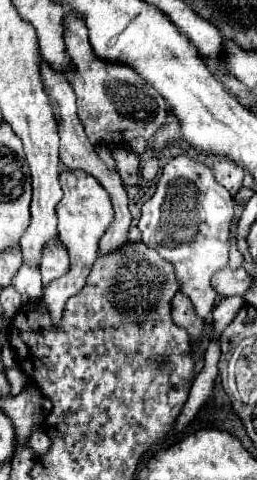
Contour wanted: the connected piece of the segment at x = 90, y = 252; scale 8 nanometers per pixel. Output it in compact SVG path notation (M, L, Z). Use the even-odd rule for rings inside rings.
M74 170L72 174L76 176L76 184L74 186L70 186L66 182L66 178L62 176L64 196L62 196L58 208L56 208L56 214L58 214L58 236L60 236L62 244L68 248L70 266L72 268L70 268L70 272L66 276L62 276L62 278L43 286L42 299L48 308L48 314L50 314L52 322L60 322L67 300L84 288L86 278L88 278L88 274L92 270L92 264L98 258L98 240L108 230L108 226L114 222L114 210L112 210L110 198L104 192L104 188L98 184L98 180L94 180L90 174L86 174L82 170Z

